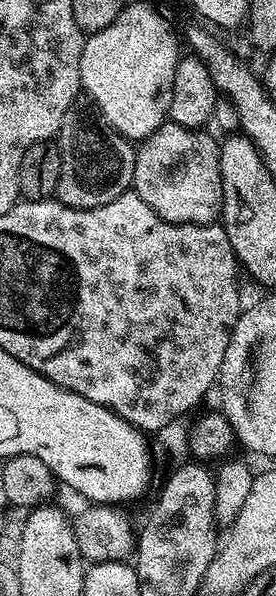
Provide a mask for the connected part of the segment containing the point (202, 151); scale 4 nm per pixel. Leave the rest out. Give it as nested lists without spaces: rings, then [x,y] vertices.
[[[170,120],[164,122],[161,128],[157,128],[153,133],[142,139],[138,143],[135,151],[135,181],[133,183],[134,193],[141,196],[141,200],[145,200],[145,204],[149,204],[149,208],[153,208],[153,212],[157,212],[157,216],[161,216],[166,222],[189,222],[192,224],[211,224],[220,217],[223,209],[223,189],[221,188],[221,168],[219,167],[219,147],[218,141],[214,142],[209,135],[203,134],[202,129],[190,130],[181,124],[172,122]]]

